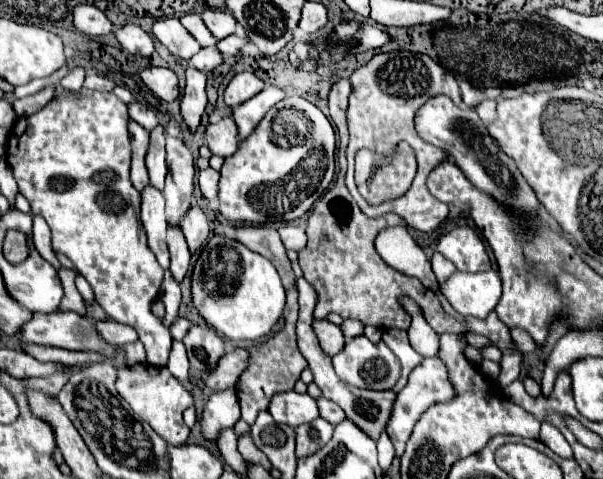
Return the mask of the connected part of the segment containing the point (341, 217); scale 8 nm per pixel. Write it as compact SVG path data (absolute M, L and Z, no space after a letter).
M337 80L329 92L329 114L331 114L331 122L335 124L337 132L339 132L339 174L337 174L337 180L335 184L317 200L317 204L313 204L311 208L311 214L309 214L309 220L307 220L307 246L299 252L299 266L303 270L303 276L305 280L315 288L317 292L317 306L315 306L315 318L325 318L329 312L337 312L341 318L353 318L353 320L359 320L363 324L371 324L371 326L377 326L377 328L403 328L407 330L409 324L411 324L411 318L405 314L405 310L401 308L399 304L399 296L401 294L407 294L411 296L421 308L423 308L423 314L425 314L425 320L429 322L429 326L437 332L437 334L443 334L443 332L451 332L451 334L465 334L469 330L485 336L491 344L495 344L501 352L503 352L503 358L511 358L511 360L501 360L503 368L501 368L501 376L499 376L499 384L505 388L507 384L511 384L513 380L519 378L519 370L521 370L521 362L523 362L523 354L519 352L517 344L513 342L511 334L509 334L509 328L497 318L495 312L491 312L487 316L487 320L473 320L473 318L467 318L467 322L457 322L453 316L445 314L443 306L439 304L437 296L425 288L417 278L413 276L407 276L407 274L401 274L397 272L395 268L391 268L389 264L383 262L383 258L377 254L373 242L377 238L377 234L385 228L391 228L391 226L405 226L405 220L399 216L399 214L385 214L381 218L367 218L357 202L349 196L349 190L345 188L345 172L347 172L347 160L345 160L345 148L347 148L347 142L349 142L349 128L347 128L347 98L351 94L351 82L349 80Z

